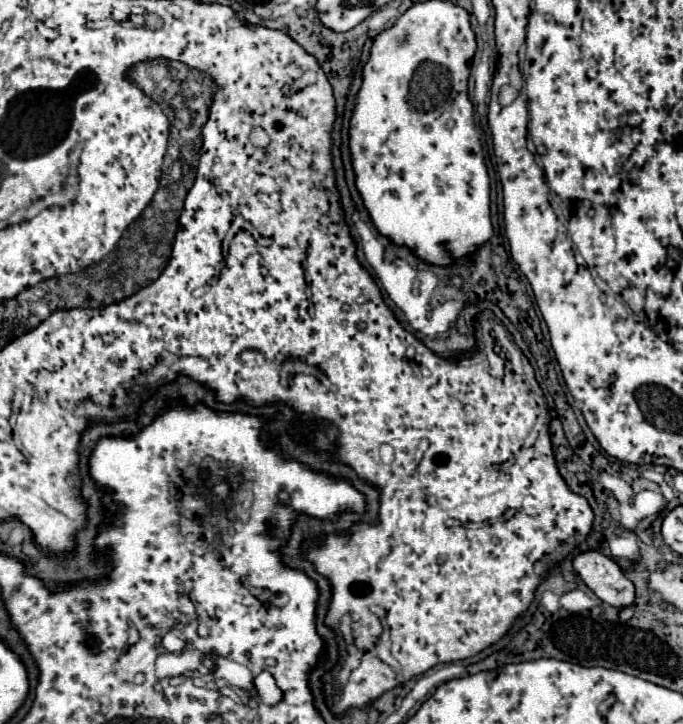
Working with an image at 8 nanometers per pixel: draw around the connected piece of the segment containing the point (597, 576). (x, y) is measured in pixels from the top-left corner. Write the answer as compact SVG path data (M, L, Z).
M586 550L574 556L572 566L602 602L616 608L626 608L634 602L634 584L624 576L622 568L612 558L596 550Z

